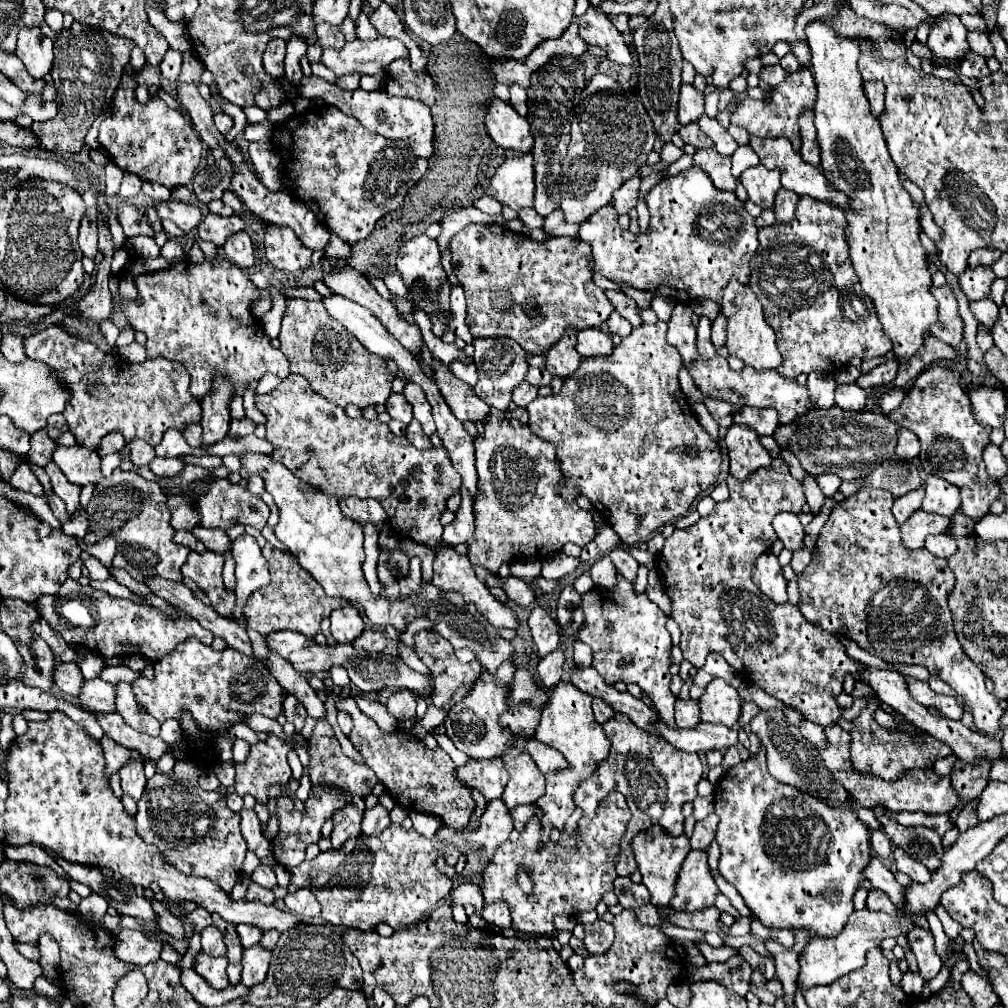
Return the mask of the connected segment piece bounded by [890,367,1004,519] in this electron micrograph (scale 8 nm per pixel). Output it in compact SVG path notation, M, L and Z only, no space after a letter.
M944 367L926 369L916 381L912 391L908 391L900 409L892 411L890 417L900 425L918 435L922 443L920 467L924 473L942 477L956 485L962 495L960 511L970 519L980 519L990 515L994 501L1002 499L1000 483L988 479L988 471L982 461L982 451L990 443L992 429L980 425L972 415L972 405L968 395L960 389L956 377Z

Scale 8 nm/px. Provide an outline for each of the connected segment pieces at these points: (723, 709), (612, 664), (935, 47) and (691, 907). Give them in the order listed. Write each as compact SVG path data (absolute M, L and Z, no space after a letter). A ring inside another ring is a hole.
M714 679L700 701L700 719L708 723L724 723L732 727L740 719L742 699L738 691L724 679Z
M618 575L618 585L614 589L594 587L582 595L582 607L586 623L580 629L580 641L592 647L596 671L604 677L606 683L636 683L644 693L650 695L656 713L668 727L674 723L674 701L676 697L670 691L670 651L672 641L666 631L666 613L658 609L646 595L636 595L634 585Z
M946 15L946 19L938 19L936 27L930 29L926 43L932 55L932 65L956 71L956 63L960 63L960 59L964 59L964 53L970 51L966 33L968 31L958 17Z
M690 851L684 859L678 883L676 897L672 899L672 911L700 911L714 905L718 887L710 875L706 851Z

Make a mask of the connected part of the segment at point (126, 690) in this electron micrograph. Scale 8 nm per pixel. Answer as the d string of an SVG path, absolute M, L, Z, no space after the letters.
M118 683L116 685L116 691L118 691L118 697L116 697L116 709L118 713L122 715L122 719L136 731L142 731L150 737L158 737L160 733L160 723L148 715L134 699L134 693L132 693L132 687L130 683Z

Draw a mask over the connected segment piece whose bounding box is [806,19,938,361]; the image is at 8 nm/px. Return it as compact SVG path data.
M816 19L806 25L806 43L812 53L810 65L818 89L814 113L822 167L828 181L850 197L850 205L844 209L850 223L846 229L850 257L862 291L872 299L884 333L892 341L896 359L908 361L922 347L924 335L938 319L938 303L930 293L928 253L918 239L920 209L902 187L880 123L868 107L862 89L864 81L856 65L858 41L836 35Z

